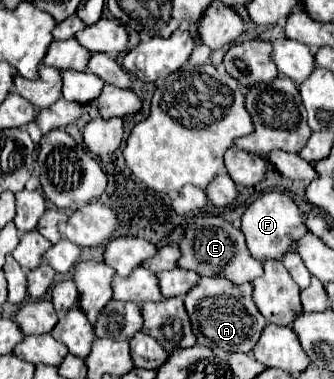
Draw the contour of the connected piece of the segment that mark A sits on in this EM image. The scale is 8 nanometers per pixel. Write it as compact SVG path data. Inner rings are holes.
M202 277L198 287L194 287L186 295L186 311L192 319L194 335L200 345L214 349L218 355L222 353L252 353L260 333L268 325L264 315L258 311L252 299L252 283L244 283L242 287L232 285L228 279L218 277Z

